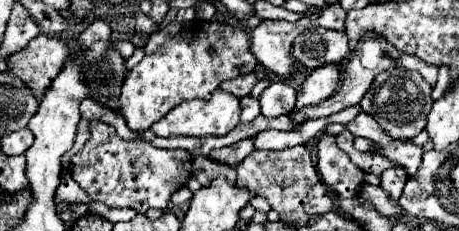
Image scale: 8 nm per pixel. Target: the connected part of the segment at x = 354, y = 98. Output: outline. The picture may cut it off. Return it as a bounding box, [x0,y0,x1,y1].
[290,33,438,123]

